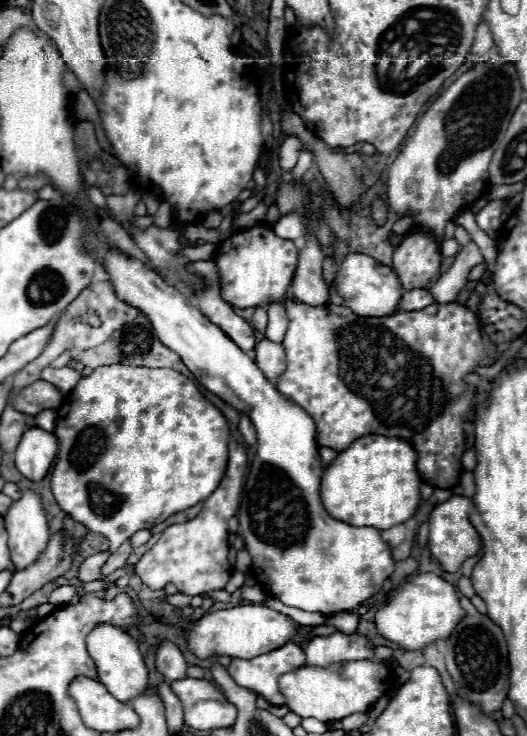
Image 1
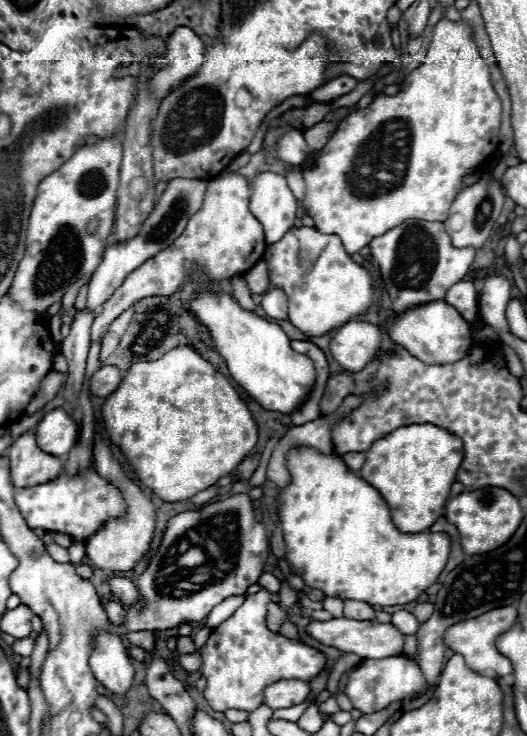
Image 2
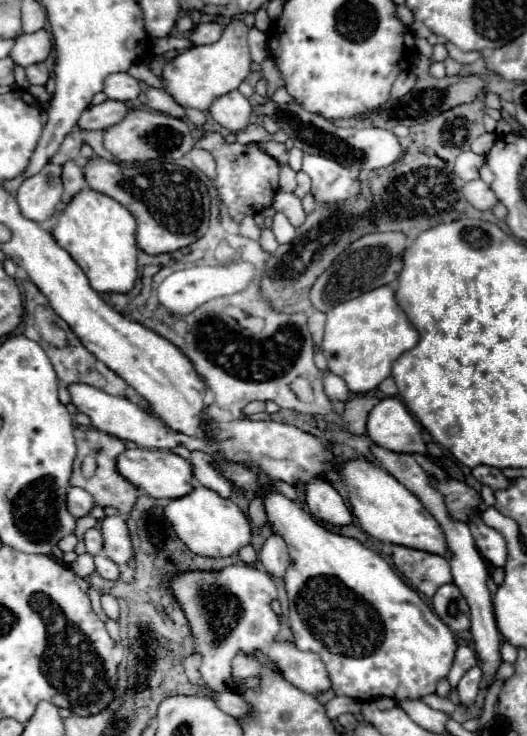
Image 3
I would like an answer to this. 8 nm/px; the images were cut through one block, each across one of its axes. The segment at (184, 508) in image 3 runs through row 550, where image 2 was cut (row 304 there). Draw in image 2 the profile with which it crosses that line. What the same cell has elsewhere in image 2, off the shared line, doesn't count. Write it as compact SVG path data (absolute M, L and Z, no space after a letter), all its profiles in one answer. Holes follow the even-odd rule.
M202 292L194 298L190 312L208 326L216 350L228 364L230 376L262 408L292 416L292 412L304 404L304 396L308 396L308 392L312 392L312 384L316 384L316 368L308 356L290 348L290 338L278 324L266 322L264 318L240 308L240 304L228 294L214 296L210 292Z

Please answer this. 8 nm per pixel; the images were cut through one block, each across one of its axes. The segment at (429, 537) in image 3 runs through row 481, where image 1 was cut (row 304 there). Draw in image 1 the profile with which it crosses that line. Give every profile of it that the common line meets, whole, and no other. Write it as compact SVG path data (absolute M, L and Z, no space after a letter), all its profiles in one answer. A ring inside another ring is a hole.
M348 254L342 260L336 270L334 288L338 296L346 302L344 306L348 306L358 316L392 316L396 314L396 306L402 296L402 286L396 272L366 254Z

